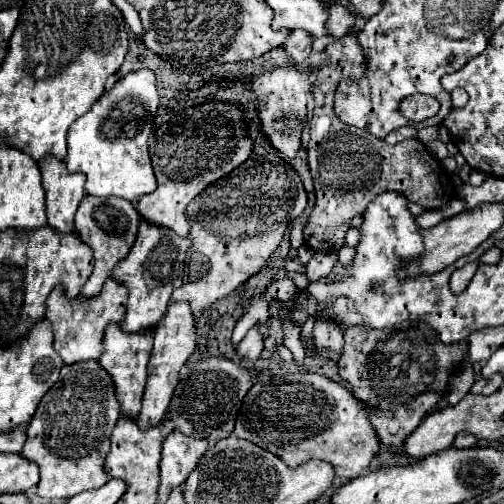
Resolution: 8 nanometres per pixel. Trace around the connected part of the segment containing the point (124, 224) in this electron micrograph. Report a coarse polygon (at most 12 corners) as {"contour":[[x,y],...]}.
{"contour":[[84,196],[76,230],[94,250],[80,296],[96,296],[138,234],[122,198]]}

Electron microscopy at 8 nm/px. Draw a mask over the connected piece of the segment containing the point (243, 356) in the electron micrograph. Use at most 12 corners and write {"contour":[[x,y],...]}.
{"contour":[[256,326],[248,330],[238,344],[240,360],[256,362],[262,354]]}

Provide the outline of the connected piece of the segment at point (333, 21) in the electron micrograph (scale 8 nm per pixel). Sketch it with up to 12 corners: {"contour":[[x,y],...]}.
{"contour":[[328,6],[326,28],[334,38],[354,30],[344,6]]}

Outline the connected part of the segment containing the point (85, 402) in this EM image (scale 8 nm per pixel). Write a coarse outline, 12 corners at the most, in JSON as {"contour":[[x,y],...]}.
{"contour":[[98,360],[64,366],[26,428],[38,494],[110,480],[118,418]]}

